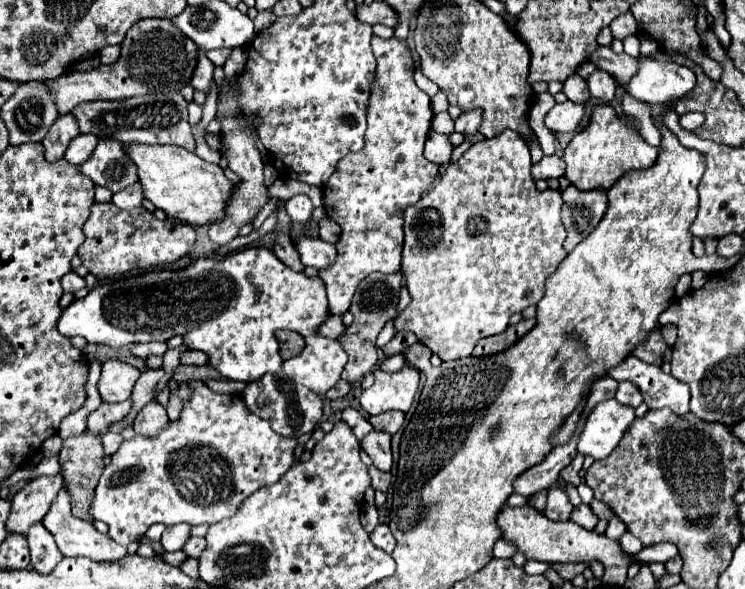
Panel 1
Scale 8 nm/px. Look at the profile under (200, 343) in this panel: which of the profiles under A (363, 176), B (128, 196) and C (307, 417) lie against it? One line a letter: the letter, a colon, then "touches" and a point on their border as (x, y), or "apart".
A: touches (325, 292)
B: apart
C: touches (290, 381)

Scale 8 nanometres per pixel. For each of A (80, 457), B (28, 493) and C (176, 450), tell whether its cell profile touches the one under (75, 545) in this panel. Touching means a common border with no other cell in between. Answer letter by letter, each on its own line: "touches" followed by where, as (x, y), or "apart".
A: touches (69, 497)
B: touches (51, 505)
C: touches (115, 541)

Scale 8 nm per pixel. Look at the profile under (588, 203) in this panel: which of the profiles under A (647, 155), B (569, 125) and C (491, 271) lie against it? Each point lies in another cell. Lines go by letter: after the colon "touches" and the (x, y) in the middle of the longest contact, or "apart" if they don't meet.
A: touches (586, 190)
B: apart
C: touches (562, 222)

